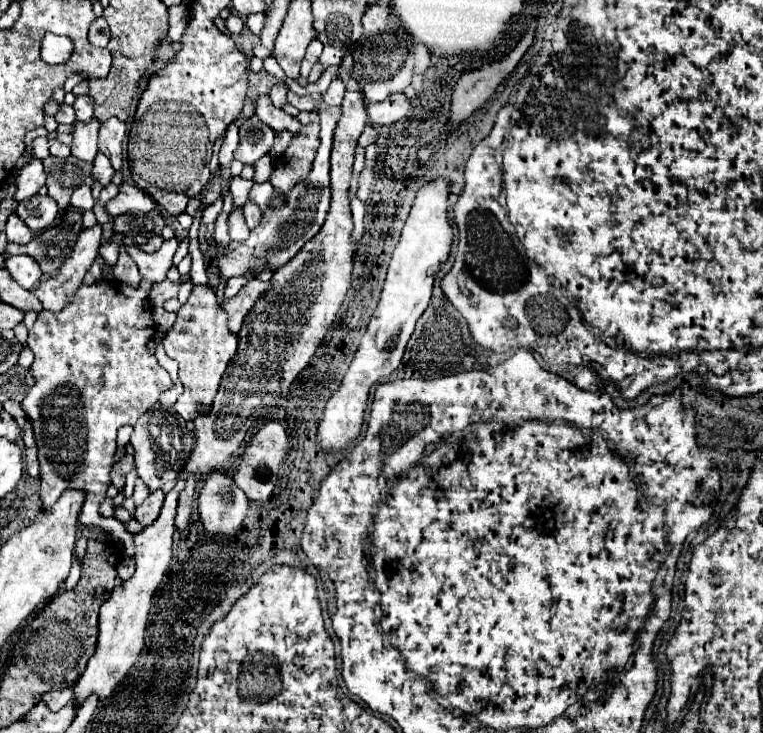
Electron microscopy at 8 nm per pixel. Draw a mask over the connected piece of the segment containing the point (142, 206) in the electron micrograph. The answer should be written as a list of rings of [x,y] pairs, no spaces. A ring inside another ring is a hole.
[[[123,183],[119,189],[119,195],[107,201],[107,211],[113,217],[123,215],[123,213],[135,213],[135,211],[149,213],[153,209],[155,209],[155,201],[151,201],[151,197],[143,189],[133,187],[129,183]]]

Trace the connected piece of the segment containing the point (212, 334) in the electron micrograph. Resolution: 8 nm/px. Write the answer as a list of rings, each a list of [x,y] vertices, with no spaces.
[[[195,285],[187,303],[177,311],[177,321],[163,337],[165,353],[179,363],[179,379],[183,383],[183,395],[175,403],[175,411],[185,419],[193,421],[201,415],[203,405],[211,405],[221,375],[225,373],[229,361],[237,351],[239,335],[231,333],[227,327],[227,311],[217,303],[215,289],[211,285]]]

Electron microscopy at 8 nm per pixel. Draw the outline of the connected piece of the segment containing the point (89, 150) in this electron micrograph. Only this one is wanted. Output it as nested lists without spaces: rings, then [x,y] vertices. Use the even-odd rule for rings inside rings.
[[[91,119],[87,123],[77,121],[73,123],[73,143],[71,143],[71,155],[83,161],[93,161],[97,155],[97,131],[99,131],[99,121]]]

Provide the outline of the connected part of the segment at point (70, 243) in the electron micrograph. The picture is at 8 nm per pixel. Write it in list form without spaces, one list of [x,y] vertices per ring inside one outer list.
[[[67,211],[57,225],[35,235],[27,245],[7,245],[7,255],[31,255],[39,261],[45,275],[59,271],[63,261],[71,255],[79,233],[83,231],[83,213]]]

